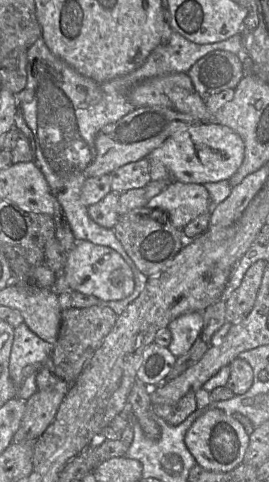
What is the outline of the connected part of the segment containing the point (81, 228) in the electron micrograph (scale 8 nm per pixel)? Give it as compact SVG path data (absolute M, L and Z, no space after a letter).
M172 31L168 43L158 45L141 67L104 83L98 83L81 75L65 61L55 56L42 36L27 51L27 85L16 95L16 100L33 132L34 161L60 204L76 241L87 240L114 249L133 271L135 279L133 292L122 300L108 301L103 304L110 307L117 315L121 314L140 295L149 277L139 271L113 229L104 228L95 223L88 214L88 207L81 201L81 188L86 180L84 172L95 157L96 135L103 127L117 122L136 108L129 100L130 91L135 85L172 73L188 73L200 58L214 50L225 50L242 55L244 37L236 34L224 41L196 44Z

